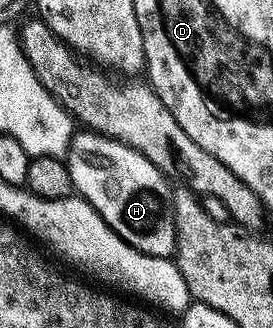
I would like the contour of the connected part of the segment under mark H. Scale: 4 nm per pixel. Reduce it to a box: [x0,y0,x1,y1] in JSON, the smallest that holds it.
[65,130,177,258]

